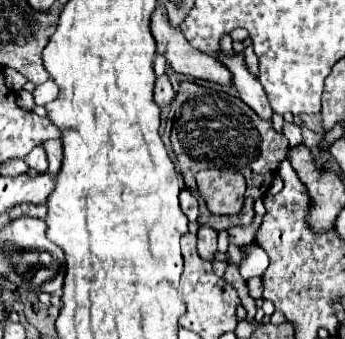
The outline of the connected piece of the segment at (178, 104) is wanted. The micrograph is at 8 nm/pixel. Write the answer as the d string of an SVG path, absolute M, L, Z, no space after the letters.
M193 81L179 85L173 101L175 119L171 129L171 145L177 155L177 167L185 177L185 187L195 193L195 173L201 169L235 169L247 181L245 199L259 199L271 185L271 155L285 155L289 143L285 135L275 133L273 125L255 115L239 97L213 91Z

